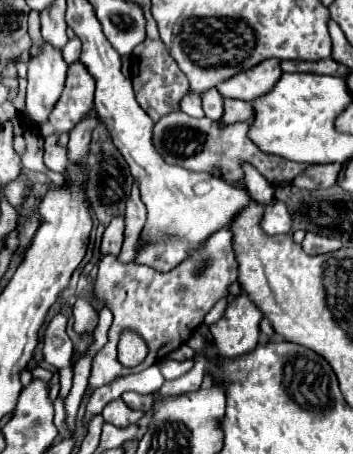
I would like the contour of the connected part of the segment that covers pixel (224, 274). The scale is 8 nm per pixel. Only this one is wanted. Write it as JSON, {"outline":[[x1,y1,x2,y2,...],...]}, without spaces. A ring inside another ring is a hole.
{"outline":[[223,228,217,234,213,234,203,250,205,258,197,258,197,256,201,256,201,252,199,254,193,252,191,258,187,258,181,266,177,266,175,270,167,274,161,274,147,266,137,266,135,262,119,264,117,256,111,256,111,254,99,260,95,292,103,300,103,304,111,308,113,326,109,330,109,342,93,358,93,368,89,376,91,390,107,382,113,382,115,378,127,376,133,370,139,372,163,360,177,346,181,346,183,342,191,338,191,334,203,324,205,314,221,298,229,296,229,286,237,282,237,268,239,268,239,264,235,262,233,230],[123,330,137,332,149,348,147,358,135,368,125,368,117,360,117,342]]}

